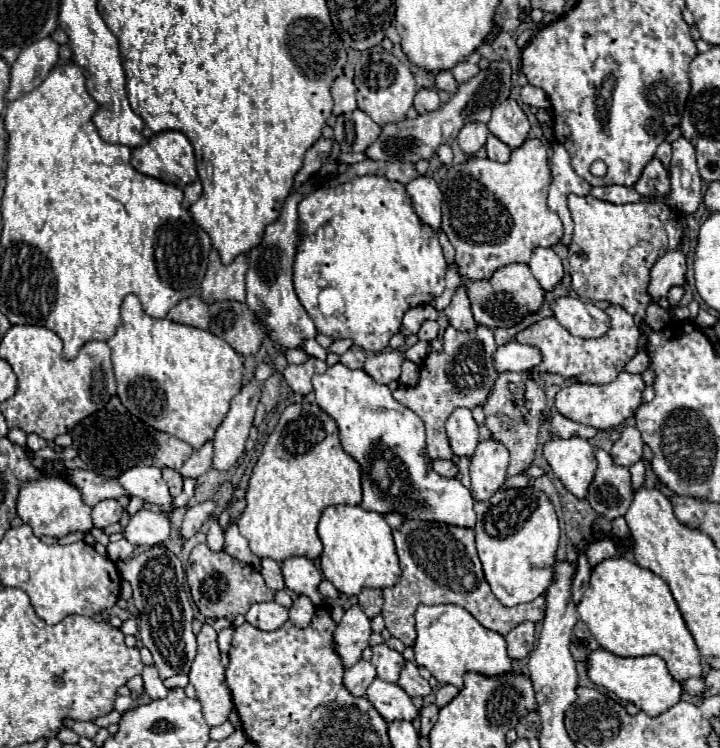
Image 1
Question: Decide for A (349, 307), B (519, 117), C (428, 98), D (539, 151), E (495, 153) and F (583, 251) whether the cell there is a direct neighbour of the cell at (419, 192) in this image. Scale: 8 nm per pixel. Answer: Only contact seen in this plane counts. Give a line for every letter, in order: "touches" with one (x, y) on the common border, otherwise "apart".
A: touches (416, 213)
B: apart
C: apart
D: touches (440, 204)
E: apart
F: apart

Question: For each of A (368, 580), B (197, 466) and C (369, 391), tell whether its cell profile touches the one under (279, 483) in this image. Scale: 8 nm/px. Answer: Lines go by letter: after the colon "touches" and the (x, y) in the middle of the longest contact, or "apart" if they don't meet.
A: touches (319, 518)
B: apart
C: touches (343, 448)

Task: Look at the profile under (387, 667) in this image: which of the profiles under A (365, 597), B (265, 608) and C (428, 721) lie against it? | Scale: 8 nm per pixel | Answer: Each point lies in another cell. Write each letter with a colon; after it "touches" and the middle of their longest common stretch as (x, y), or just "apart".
A: apart
B: apart
C: apart

